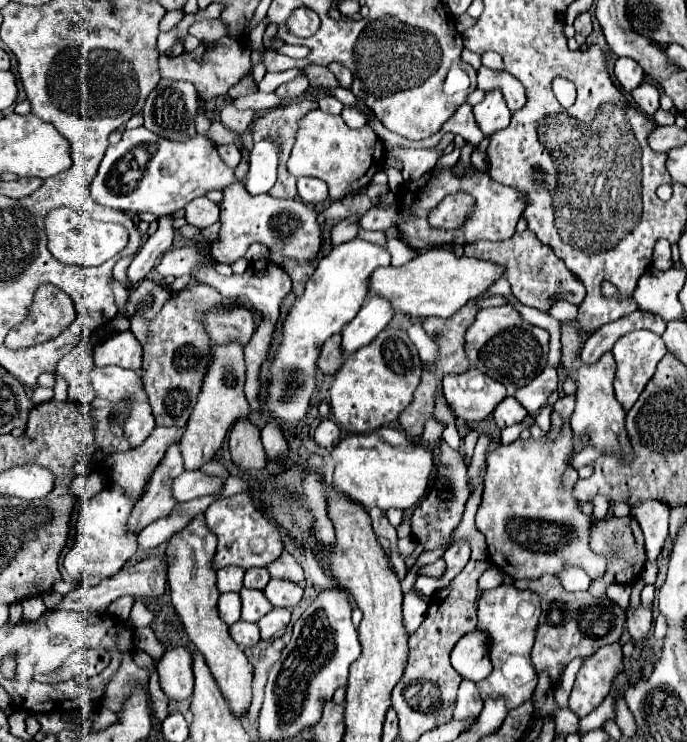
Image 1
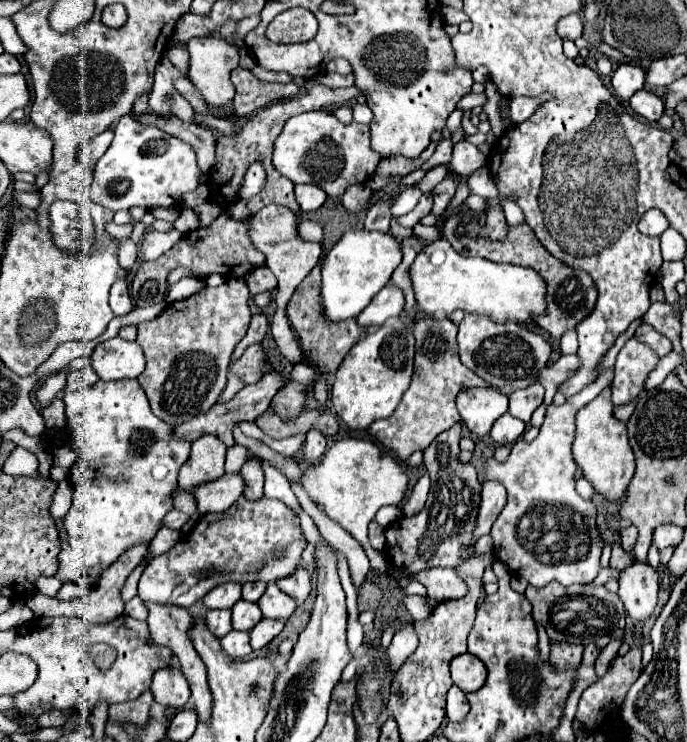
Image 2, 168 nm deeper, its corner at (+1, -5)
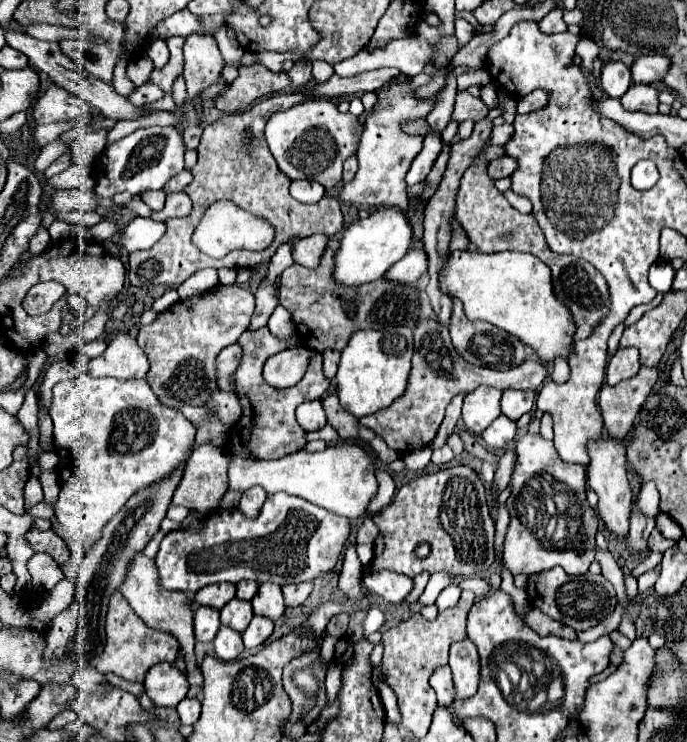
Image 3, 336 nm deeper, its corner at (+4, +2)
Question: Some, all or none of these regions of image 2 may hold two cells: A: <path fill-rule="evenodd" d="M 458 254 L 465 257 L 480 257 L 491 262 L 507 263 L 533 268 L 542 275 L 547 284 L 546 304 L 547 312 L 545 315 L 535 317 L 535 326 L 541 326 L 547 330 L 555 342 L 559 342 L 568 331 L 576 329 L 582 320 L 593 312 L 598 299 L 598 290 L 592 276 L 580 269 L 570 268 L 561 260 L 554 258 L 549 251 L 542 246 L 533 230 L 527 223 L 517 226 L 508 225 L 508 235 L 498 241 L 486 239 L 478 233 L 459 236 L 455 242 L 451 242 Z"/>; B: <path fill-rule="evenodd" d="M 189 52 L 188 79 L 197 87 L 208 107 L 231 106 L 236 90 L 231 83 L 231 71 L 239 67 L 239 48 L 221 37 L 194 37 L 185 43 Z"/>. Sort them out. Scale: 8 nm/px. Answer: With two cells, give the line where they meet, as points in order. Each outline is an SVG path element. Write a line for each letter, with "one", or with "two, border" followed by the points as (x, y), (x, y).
A: one
B: one

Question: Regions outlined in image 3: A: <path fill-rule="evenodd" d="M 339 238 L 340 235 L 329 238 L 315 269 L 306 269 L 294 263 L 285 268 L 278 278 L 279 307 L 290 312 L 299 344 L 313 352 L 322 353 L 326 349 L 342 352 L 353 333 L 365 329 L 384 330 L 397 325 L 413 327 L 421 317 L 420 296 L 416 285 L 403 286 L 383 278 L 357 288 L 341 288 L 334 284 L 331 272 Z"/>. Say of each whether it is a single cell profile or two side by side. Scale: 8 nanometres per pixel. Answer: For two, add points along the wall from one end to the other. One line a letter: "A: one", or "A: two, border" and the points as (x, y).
A: one

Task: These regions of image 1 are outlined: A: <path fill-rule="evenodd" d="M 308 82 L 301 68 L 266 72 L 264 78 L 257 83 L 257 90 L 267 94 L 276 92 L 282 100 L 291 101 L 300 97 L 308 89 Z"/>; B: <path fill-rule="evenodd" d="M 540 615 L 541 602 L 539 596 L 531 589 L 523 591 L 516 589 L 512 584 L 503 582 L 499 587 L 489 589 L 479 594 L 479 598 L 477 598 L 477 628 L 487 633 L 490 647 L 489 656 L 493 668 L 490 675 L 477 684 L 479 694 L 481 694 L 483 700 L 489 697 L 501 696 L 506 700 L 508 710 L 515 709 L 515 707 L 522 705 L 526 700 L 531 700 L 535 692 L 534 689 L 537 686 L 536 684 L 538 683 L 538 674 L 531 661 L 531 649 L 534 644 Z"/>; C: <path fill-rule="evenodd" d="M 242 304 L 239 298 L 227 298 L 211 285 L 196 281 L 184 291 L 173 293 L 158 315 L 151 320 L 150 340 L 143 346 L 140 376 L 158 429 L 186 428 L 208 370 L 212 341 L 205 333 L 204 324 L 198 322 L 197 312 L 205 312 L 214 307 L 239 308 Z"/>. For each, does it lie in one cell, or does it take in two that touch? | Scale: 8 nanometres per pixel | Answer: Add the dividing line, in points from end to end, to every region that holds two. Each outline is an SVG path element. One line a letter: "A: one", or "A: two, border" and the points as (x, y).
A: two, border (302, 74), (298, 74), (291, 80), (282, 83), (274, 91)
B: one
C: one

